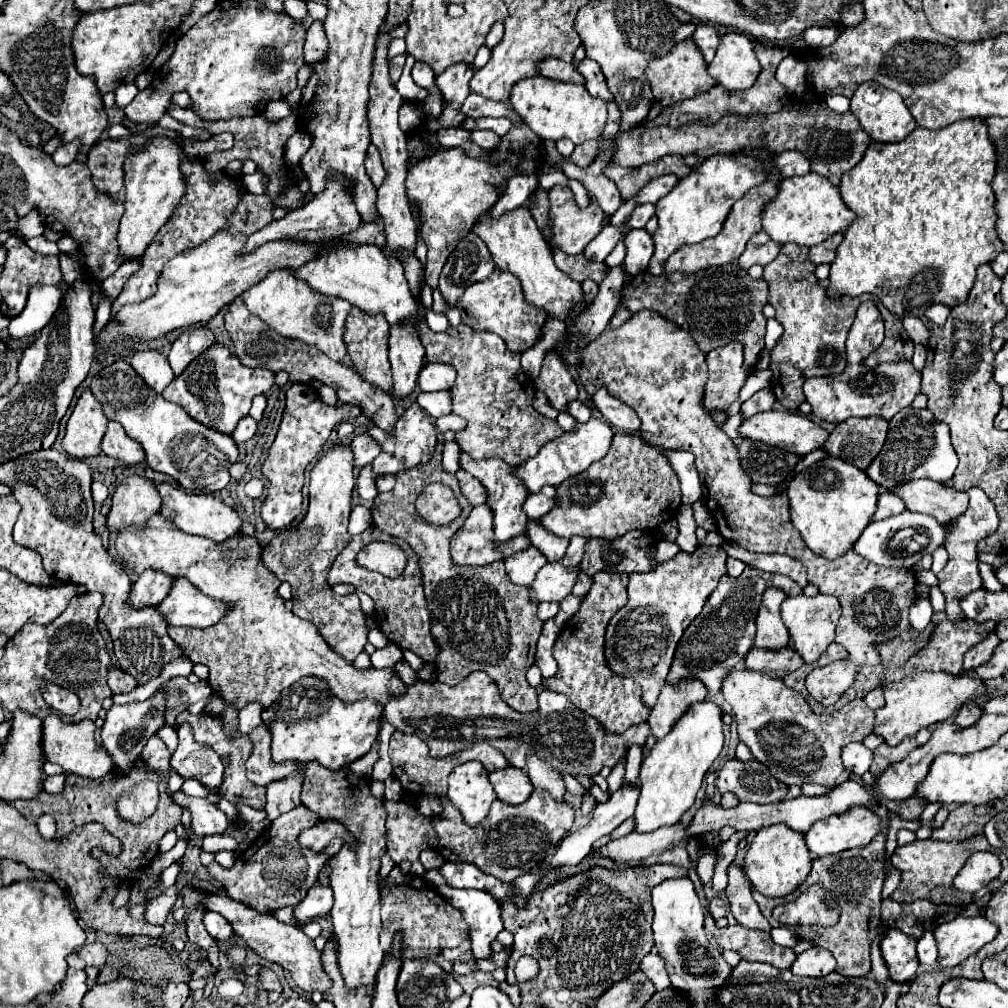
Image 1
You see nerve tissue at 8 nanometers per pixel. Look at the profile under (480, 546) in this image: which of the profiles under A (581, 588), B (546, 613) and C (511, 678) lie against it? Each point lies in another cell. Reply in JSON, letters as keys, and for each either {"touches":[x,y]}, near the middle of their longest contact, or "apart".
{"A":"apart","B":"apart","C":{"touches":[451,553]}}

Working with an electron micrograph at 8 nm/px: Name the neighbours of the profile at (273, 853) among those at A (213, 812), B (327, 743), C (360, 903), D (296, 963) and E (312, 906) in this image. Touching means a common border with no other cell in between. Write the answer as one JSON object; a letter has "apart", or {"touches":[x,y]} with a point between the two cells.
{"A":"apart","B":"apart","C":{"touches":[312,810]},"D":{"touches":[246,904]},"E":{"touches":[305,895]}}

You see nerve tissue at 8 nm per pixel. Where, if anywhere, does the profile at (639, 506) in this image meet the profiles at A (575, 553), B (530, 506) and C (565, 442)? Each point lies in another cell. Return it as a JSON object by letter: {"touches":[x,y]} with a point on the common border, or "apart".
{"A":{"touches":[579,535]},"B":{"touches":[553,507]},"C":{"touches":[591,463]}}

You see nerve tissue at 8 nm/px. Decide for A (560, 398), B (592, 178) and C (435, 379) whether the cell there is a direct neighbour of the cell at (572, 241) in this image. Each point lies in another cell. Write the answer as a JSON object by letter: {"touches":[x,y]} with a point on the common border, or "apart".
{"A":"apart","B":{"touches":[599,205]},"C":"apart"}

